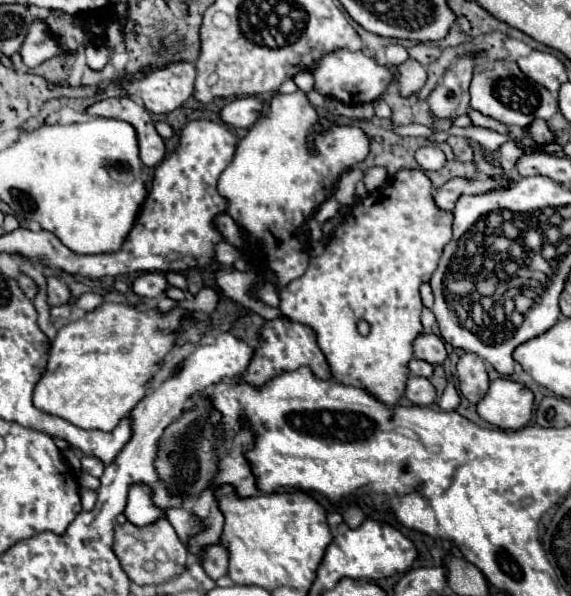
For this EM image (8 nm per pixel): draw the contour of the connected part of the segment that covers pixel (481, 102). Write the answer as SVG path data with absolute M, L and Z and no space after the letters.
M483 60L475 64L473 80L469 86L471 102L469 106L483 116L495 118L507 126L525 128L533 118L543 118L549 122L549 118L555 114L555 102L541 84L529 80L517 62L513 60Z

